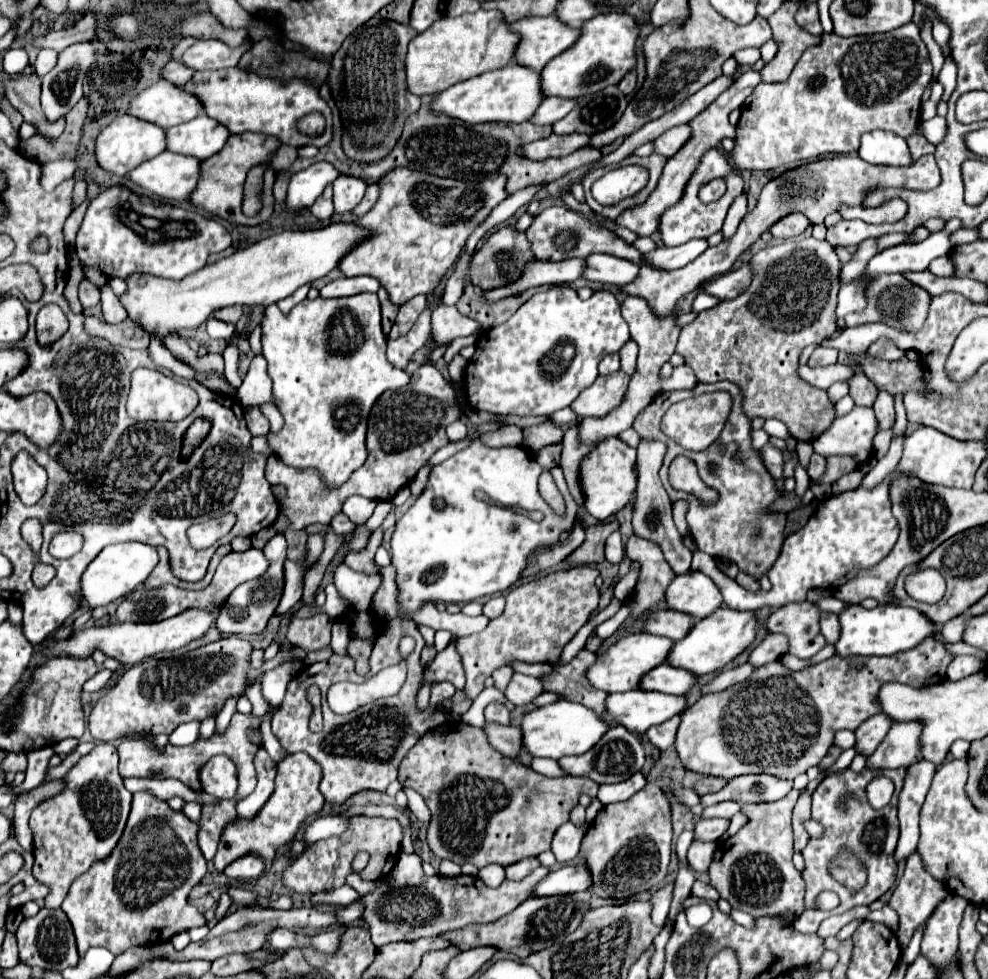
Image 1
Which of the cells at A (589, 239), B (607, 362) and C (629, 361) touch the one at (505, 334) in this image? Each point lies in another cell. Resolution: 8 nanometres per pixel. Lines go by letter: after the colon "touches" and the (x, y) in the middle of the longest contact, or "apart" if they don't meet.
A: apart
B: touches (601, 359)
C: touches (622, 345)

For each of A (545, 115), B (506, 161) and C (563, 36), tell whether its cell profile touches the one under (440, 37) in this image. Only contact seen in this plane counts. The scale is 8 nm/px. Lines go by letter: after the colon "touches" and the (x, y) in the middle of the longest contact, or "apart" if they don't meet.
A: apart
B: touches (428, 94)
C: touches (519, 40)

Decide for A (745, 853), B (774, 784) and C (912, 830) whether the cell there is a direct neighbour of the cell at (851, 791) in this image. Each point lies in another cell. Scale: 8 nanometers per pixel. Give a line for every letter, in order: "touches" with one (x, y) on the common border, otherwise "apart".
A: touches (803, 896)
B: apart
C: touches (898, 818)

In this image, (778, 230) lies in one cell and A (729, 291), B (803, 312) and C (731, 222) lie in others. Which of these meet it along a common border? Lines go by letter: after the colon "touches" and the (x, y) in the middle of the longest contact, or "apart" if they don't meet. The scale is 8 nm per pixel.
A: apart
B: touches (790, 238)
C: apart

